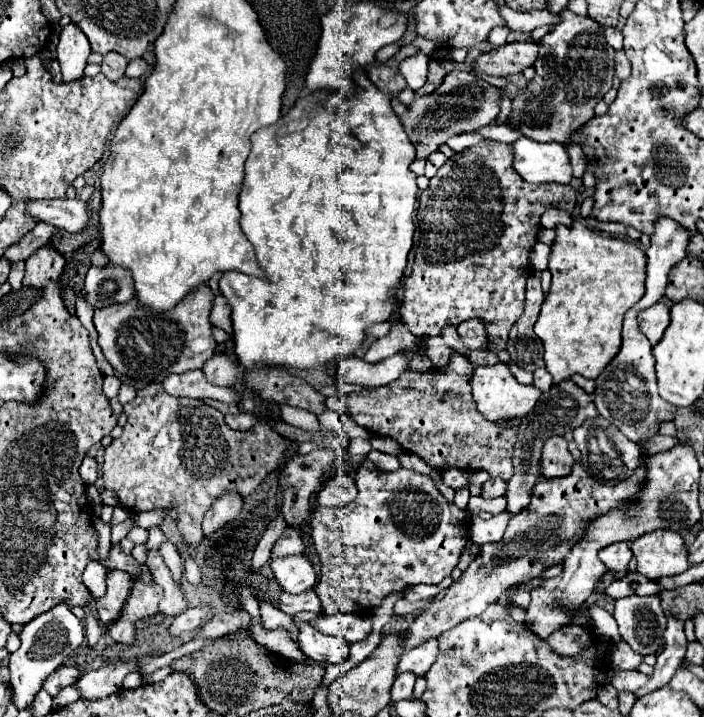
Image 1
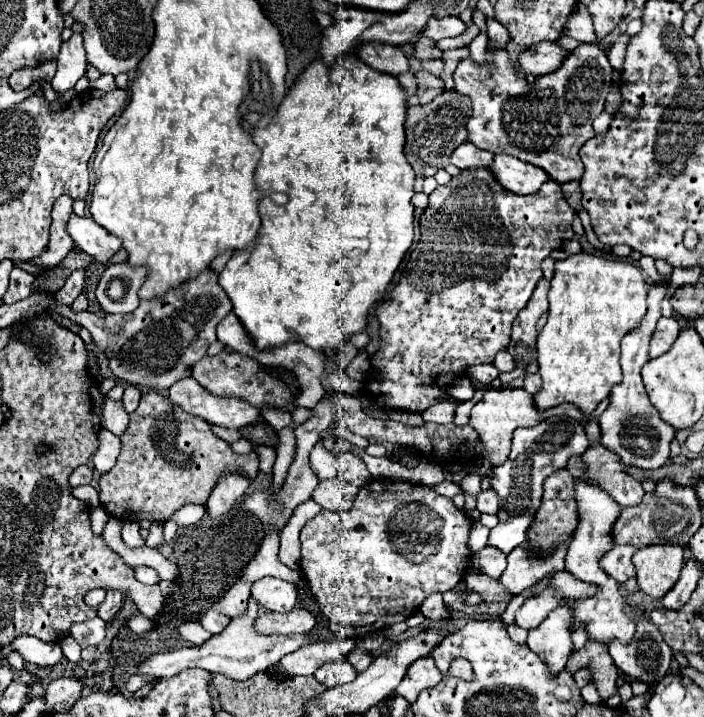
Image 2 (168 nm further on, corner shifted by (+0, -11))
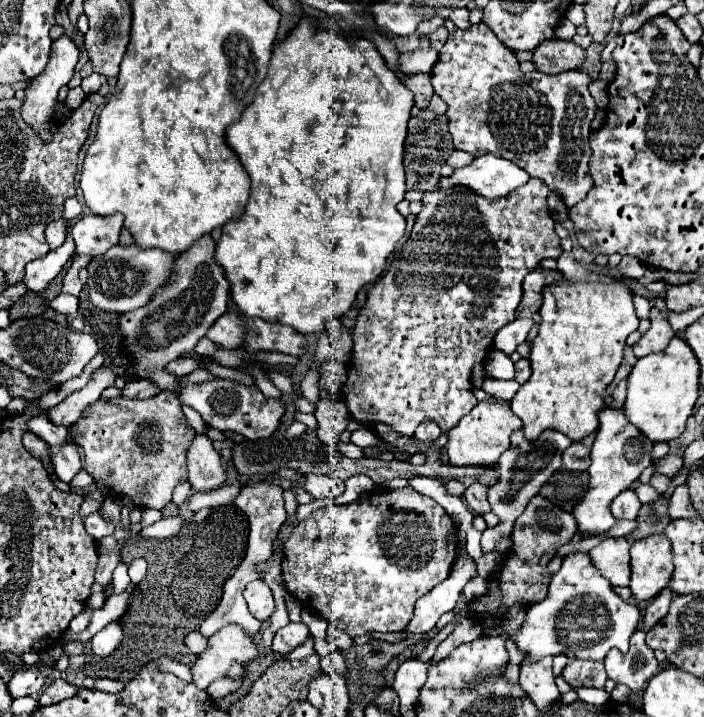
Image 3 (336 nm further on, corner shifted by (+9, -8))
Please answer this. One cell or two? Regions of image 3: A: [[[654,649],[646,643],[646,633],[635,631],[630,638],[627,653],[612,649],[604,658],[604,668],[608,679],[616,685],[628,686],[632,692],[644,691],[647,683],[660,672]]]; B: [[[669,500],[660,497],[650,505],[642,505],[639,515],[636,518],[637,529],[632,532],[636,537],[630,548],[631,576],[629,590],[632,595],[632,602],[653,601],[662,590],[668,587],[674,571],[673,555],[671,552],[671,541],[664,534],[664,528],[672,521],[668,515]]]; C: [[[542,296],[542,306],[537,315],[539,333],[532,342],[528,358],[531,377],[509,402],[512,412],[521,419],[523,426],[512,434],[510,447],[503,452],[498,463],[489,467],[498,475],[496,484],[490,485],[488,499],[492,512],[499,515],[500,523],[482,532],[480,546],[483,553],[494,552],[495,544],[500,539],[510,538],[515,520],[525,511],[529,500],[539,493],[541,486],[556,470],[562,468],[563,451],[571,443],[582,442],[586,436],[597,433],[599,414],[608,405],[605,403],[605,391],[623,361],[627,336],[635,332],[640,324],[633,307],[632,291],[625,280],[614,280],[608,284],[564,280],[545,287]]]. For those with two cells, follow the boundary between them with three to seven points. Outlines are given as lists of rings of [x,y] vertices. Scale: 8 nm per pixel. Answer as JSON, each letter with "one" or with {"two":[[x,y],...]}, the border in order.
{"A":"one","B":{"two":[[663,533],[651,533],[636,539]]},"C":{"two":[[522,429],[523,434],[533,442],[546,429],[561,431],[572,442]]}}

